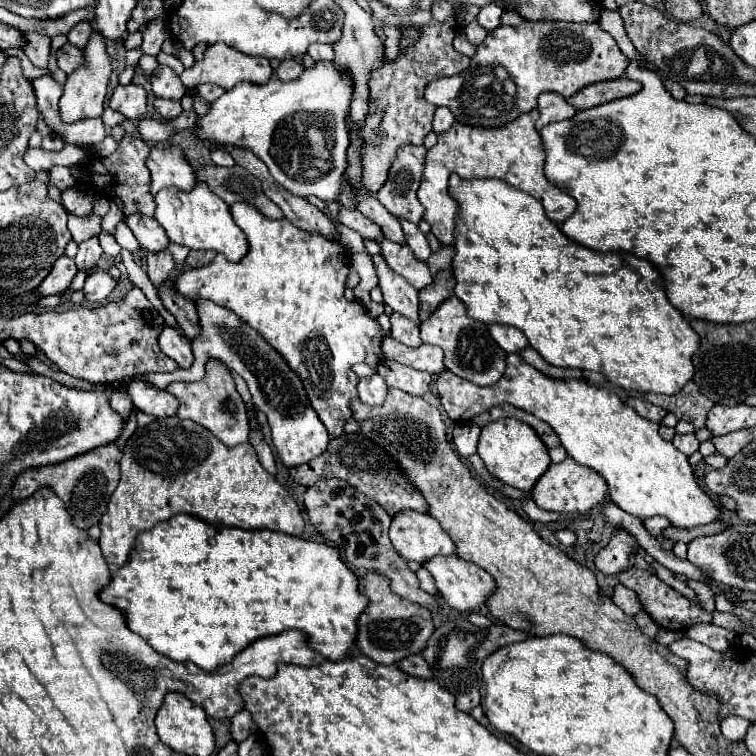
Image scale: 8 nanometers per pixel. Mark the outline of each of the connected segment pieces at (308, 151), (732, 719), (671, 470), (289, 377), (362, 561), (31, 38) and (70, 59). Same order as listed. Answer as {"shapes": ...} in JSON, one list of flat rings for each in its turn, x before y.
{"shapes":[[[317,62,315,68,307,68,293,82,281,82,275,74,265,86,241,82,213,102,209,112,201,116,201,120,195,124,193,136,199,144,251,150,253,154,257,154,257,158,261,158,267,164,273,178,291,194,313,194,319,200,337,200,337,182,341,182,341,174,347,168,345,152,349,146,345,114,351,104,353,86,349,76,345,76,347,72,347,68,335,66,333,62]],[[725,716,723,722,721,722,721,732,723,732,723,736,725,736,727,740,737,742,737,740,741,740,741,738,745,736,747,726,749,726,749,722,747,722,745,718,739,718,739,716]],[[509,354,507,370,499,382,481,388,477,384,465,382,463,378,457,378,449,370,443,370,437,380,437,390,439,390,439,398,441,398,445,412,455,422,471,420,473,414,485,412,491,406,505,404,505,402,545,420,557,432,563,448,577,464,585,464,587,468,601,474,601,478,609,486,611,500,617,506,621,506,625,512,629,512,641,520,651,518,651,516,665,516,671,522,671,526,675,526,675,528,693,528,699,524,711,524,721,516,721,506,695,482,693,468,691,468,687,456,681,454,671,442,667,442,659,436,659,424,641,418,633,408,625,406,617,398,617,394,613,394,605,388,597,388,587,382,557,382,553,378,545,378,545,374,541,374,539,370,533,370,533,366,523,362,519,354]],[[199,302,197,310,203,332,201,338,195,338,191,344,195,354,193,366,189,370,175,370,169,374,145,374,139,376,139,380,153,382,157,388,167,388,167,384,175,380,197,382,201,380,201,370,205,368,207,358,219,358,247,382,255,408,267,414,273,446,287,468,301,466,321,456,327,450,329,434,317,414,313,414,313,408,309,406,307,394,301,386,301,380,297,380,297,374,285,366,285,360,255,330,249,330,249,326,245,326,239,318,233,318,229,310,217,306,215,302]],[[329,478,321,480,315,486,307,488,305,492,305,508,311,518,311,522,317,526,317,530,337,544,337,548,343,550,345,560,355,566,355,568,367,568,367,570,377,570,379,574,385,574,391,580,391,590,399,594,401,598,409,602,417,602,419,606,439,612,439,604,435,596,423,592,419,588,419,580,413,570,409,570,407,562,395,552,391,540,389,540,389,526,391,518,389,514,373,500,369,500,363,492,353,488,349,482,339,480,339,478]],[[29,32,29,34,25,34,25,40,27,40,27,46,23,50,25,50,27,58,33,62,33,66,45,68,47,58,49,58,49,42,51,42,51,38,47,38,43,34,37,34,37,32]],[[67,42,67,44,63,44,61,50,57,52,57,64,59,64,59,68,61,68,63,72,71,74,71,72,75,72,79,66,85,64,85,54,83,54,83,50,79,50,77,46,73,46,73,44]]]}

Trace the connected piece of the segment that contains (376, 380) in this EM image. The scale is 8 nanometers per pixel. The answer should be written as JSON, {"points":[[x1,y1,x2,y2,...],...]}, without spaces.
{"points":[[379,374,371,378,361,378,357,384,357,390,359,390,359,400,369,406,381,406,389,392,385,382,379,378]]}

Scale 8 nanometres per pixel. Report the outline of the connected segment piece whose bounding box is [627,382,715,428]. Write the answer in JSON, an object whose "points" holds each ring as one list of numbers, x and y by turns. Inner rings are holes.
{"points":[[687,382,681,394,669,398,661,394,641,394,641,392,627,392,629,396,641,396,647,398,649,402,665,408,667,412,673,412,679,420,691,422,695,428,705,428,705,420,709,410,715,406,693,382]]}

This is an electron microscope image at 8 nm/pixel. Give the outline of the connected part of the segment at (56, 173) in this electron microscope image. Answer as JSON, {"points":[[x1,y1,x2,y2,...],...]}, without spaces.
{"points":[[53,166,49,170,49,184,57,186,59,190,69,190,73,184,79,184,73,176,73,168,69,166]]}

